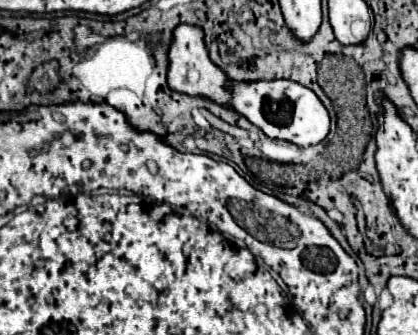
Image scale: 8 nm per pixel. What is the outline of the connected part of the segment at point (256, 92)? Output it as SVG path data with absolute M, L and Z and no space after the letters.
M179 25L175 29L173 45L169 51L169 87L185 95L207 97L219 105L233 107L253 125L257 125L269 139L291 141L299 147L309 147L321 143L329 135L331 117L321 99L309 89L293 81L255 81L255 83L237 83L229 81L225 73L215 67L209 59L207 47L203 43L203 31L193 25Z

